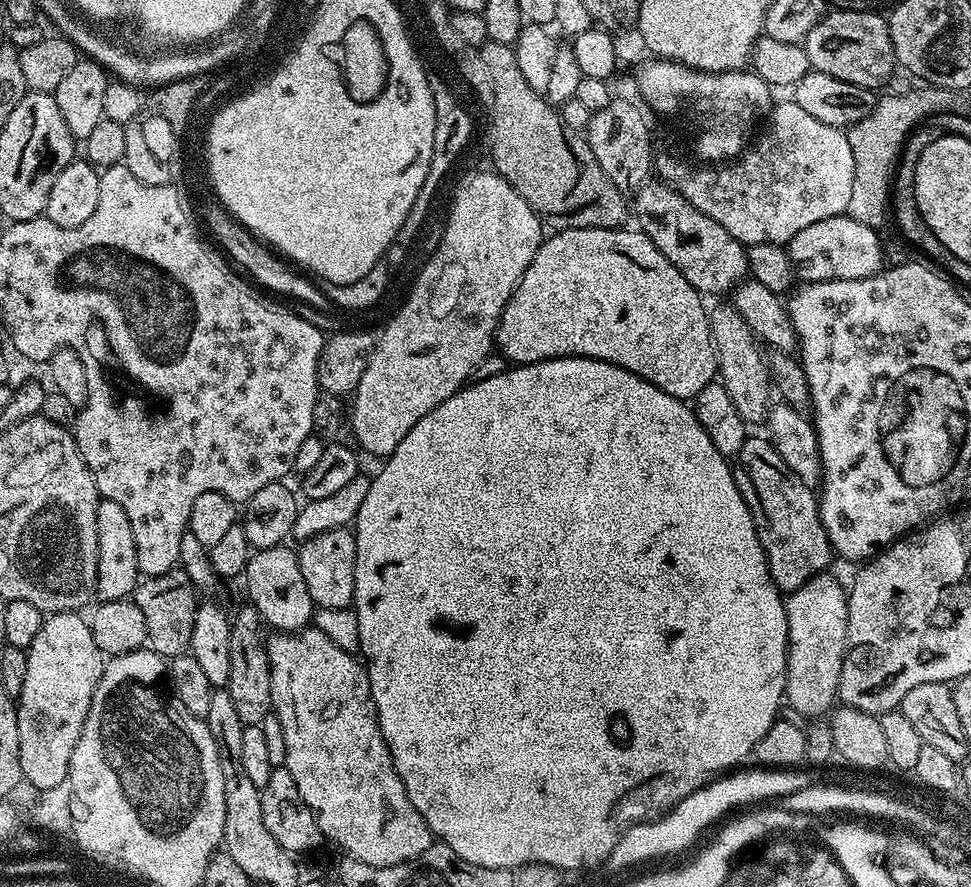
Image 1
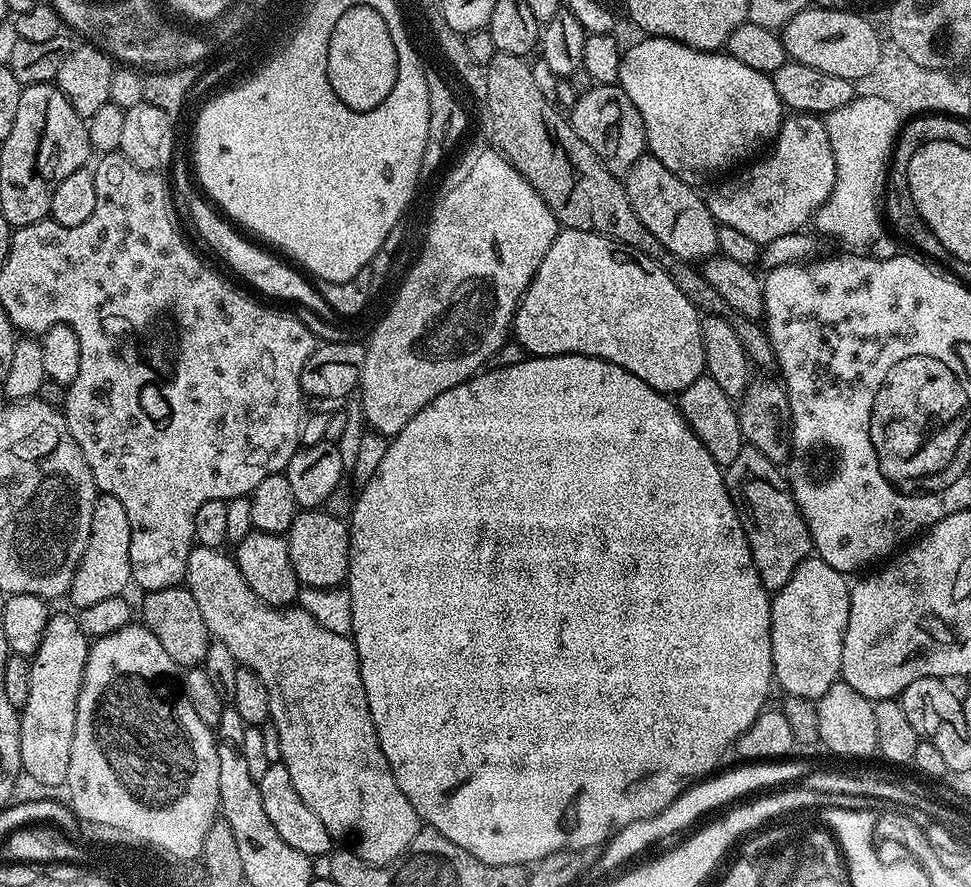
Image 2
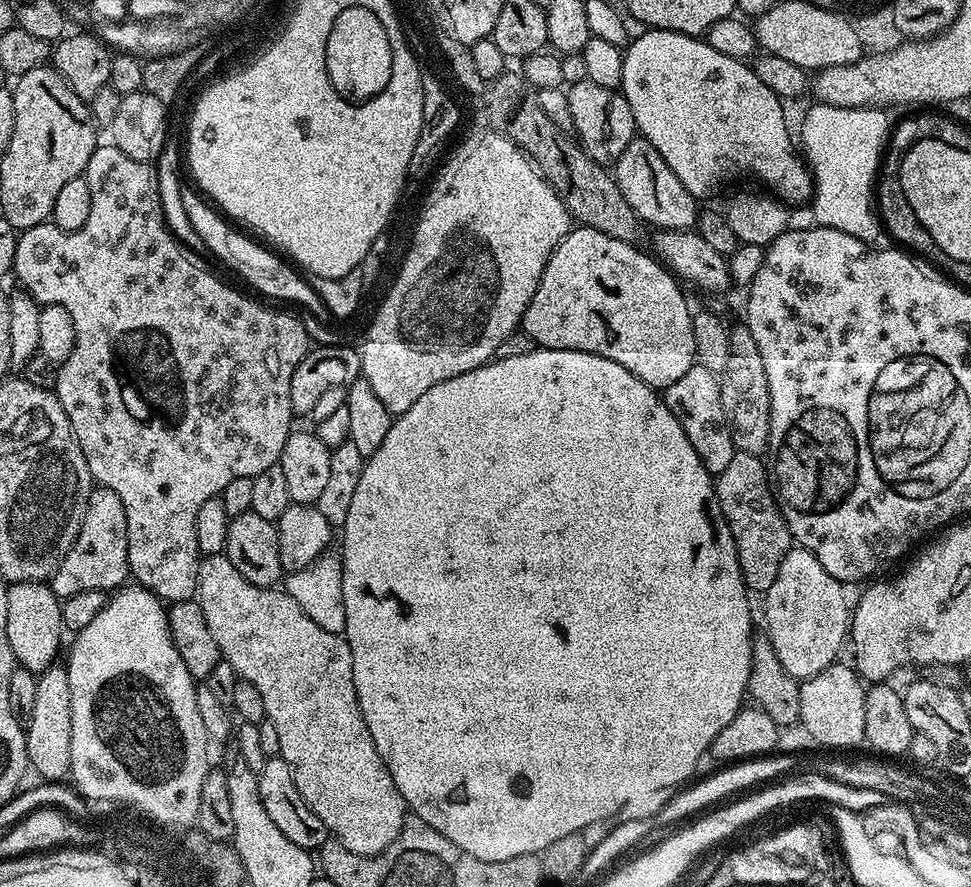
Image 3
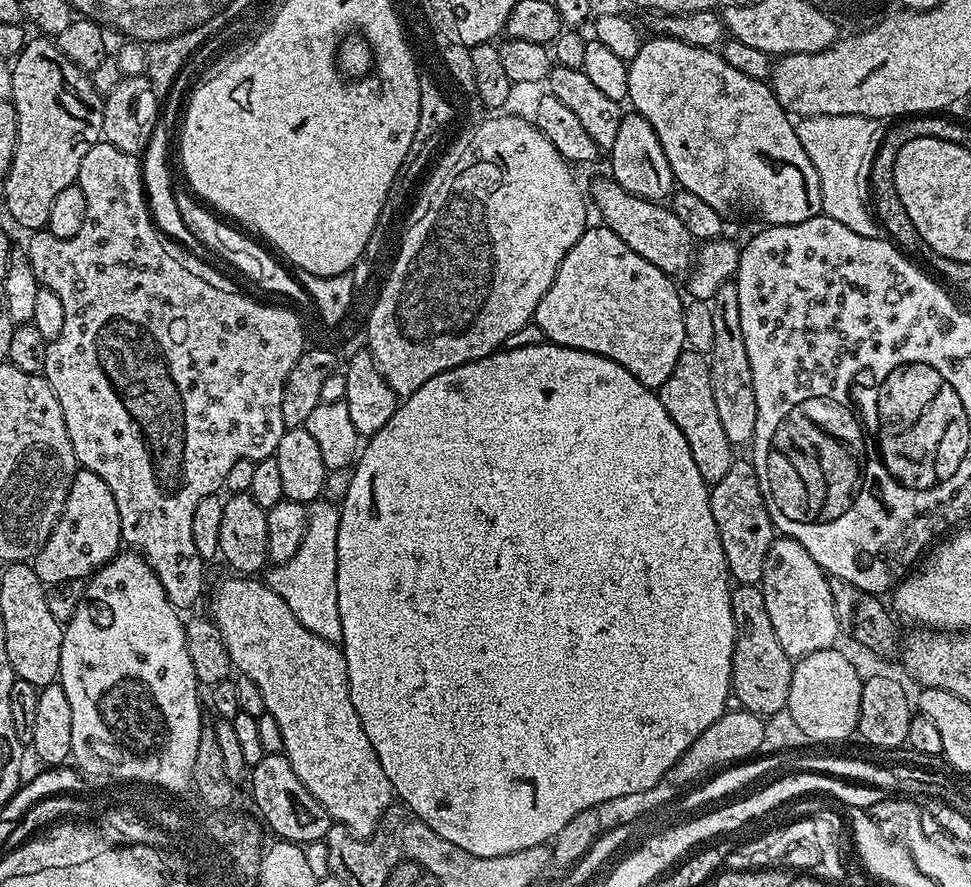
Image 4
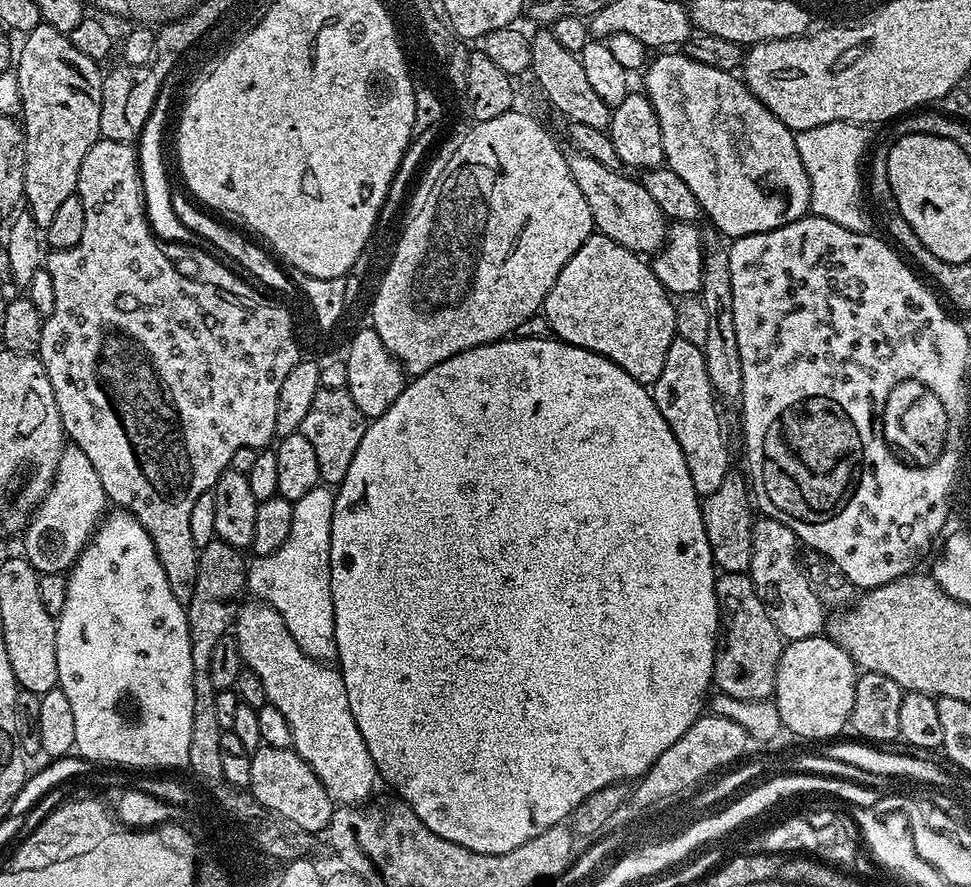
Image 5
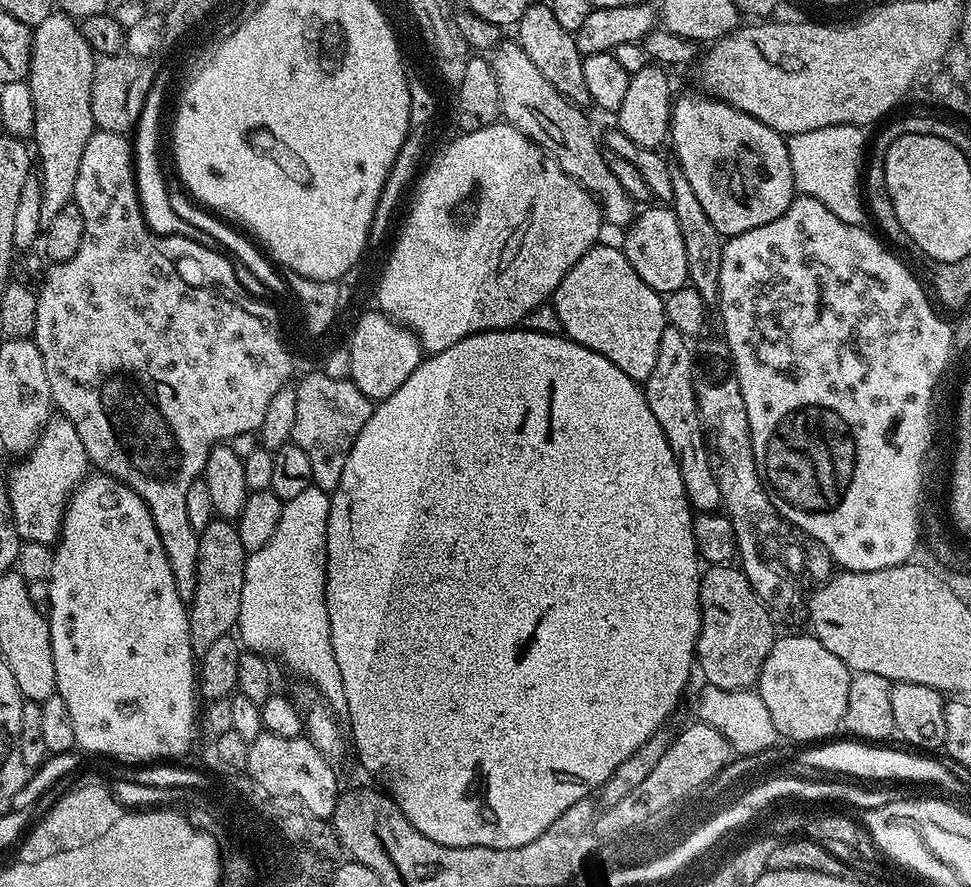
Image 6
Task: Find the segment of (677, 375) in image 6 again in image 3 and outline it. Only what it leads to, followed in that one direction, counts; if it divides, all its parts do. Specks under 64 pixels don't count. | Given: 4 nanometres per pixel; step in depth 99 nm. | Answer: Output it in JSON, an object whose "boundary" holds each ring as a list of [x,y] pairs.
{"boundary":[[[697,362],[692,365],[678,382],[674,382],[662,392],[664,404],[678,418],[682,430],[686,430],[686,438],[690,438],[690,446],[702,458],[702,466],[713,478],[726,470],[730,458],[737,452],[732,435],[726,424],[726,414],[722,414],[722,398],[720,397],[720,377],[717,373],[706,370]]]}

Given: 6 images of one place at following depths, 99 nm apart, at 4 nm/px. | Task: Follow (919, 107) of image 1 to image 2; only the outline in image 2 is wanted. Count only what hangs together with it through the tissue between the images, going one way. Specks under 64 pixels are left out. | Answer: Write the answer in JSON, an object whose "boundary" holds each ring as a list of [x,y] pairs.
{"boundary":[[[856,96],[846,106],[838,106],[838,110],[827,113],[823,117],[826,138],[830,138],[830,150],[834,150],[834,166],[836,181],[834,190],[830,190],[830,198],[821,206],[814,217],[815,231],[826,236],[834,236],[846,244],[853,244],[853,249],[864,250],[880,235],[886,232],[886,224],[882,219],[882,197],[886,192],[886,181],[890,167],[890,157],[897,133],[901,129],[902,117],[897,108],[885,99]]]}

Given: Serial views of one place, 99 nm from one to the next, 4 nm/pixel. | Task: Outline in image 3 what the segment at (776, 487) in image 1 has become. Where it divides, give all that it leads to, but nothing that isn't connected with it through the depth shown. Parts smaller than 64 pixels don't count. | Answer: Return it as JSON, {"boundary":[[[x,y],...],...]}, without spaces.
{"boundary":[[[736,452],[726,470],[715,477],[714,483],[718,506],[730,526],[730,534],[734,534],[744,584],[749,593],[768,592],[778,578],[778,566],[782,566],[782,558],[794,544],[784,515],[776,504],[769,469],[761,457]]]}

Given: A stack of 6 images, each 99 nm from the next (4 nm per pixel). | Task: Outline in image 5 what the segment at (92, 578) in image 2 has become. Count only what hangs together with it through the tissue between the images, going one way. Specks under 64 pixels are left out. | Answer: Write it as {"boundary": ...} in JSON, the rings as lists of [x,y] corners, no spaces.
{"boundary":[[[69,443],[58,458],[56,477],[46,498],[36,507],[36,513],[22,533],[24,559],[41,574],[67,573],[100,527],[100,521],[104,519],[109,508],[110,501],[102,486],[102,478],[98,478],[98,470],[94,470],[90,458],[82,454],[78,445]]]}

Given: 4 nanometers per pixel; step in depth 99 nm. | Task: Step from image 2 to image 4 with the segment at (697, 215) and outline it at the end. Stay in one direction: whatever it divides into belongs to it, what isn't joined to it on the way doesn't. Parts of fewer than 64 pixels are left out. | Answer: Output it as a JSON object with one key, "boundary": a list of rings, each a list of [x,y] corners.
{"boundary":[[[628,110],[621,115],[618,122],[618,135],[614,138],[614,146],[610,149],[612,156],[611,179],[622,186],[630,194],[646,200],[664,202],[674,191],[674,181],[670,162],[666,162],[666,154],[662,150],[662,142],[658,142],[658,134],[654,134],[654,126],[646,122],[634,110]]]}

